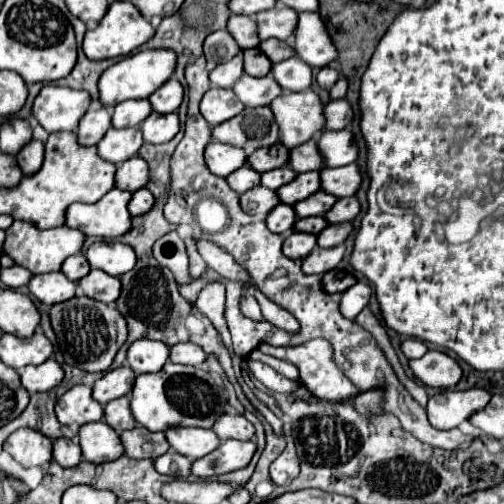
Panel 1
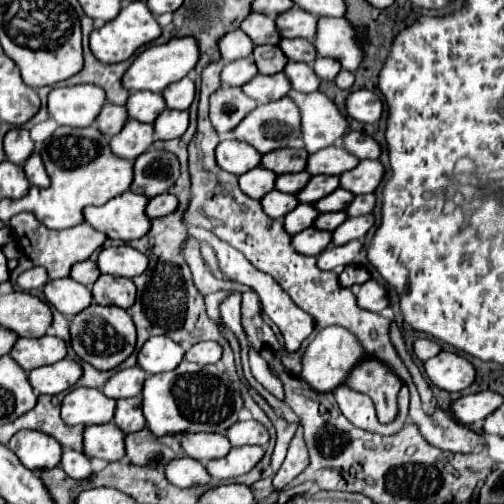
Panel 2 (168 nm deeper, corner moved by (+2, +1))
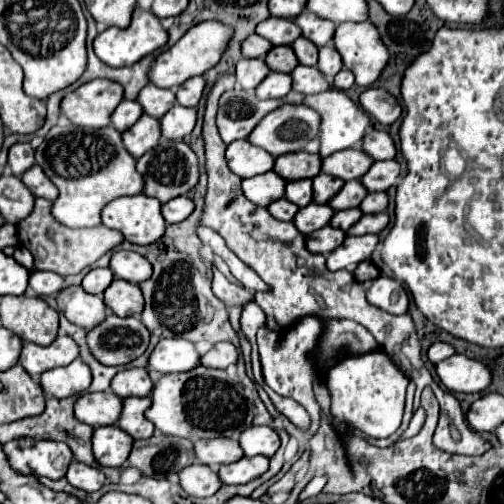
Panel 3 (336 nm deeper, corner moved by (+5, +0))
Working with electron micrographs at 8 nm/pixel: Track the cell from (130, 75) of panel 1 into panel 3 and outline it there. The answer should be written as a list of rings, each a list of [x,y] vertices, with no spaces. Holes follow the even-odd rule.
[[[204,21],[194,25],[192,29],[186,31],[186,35],[180,37],[180,41],[170,47],[168,51],[162,51],[156,61],[152,63],[150,71],[148,71],[148,79],[152,85],[158,85],[162,89],[172,89],[182,85],[186,79],[202,75],[204,71],[208,71],[210,67],[214,67],[220,59],[220,55],[224,53],[224,47],[228,43],[228,39],[232,37],[230,27],[218,23],[218,21]]]

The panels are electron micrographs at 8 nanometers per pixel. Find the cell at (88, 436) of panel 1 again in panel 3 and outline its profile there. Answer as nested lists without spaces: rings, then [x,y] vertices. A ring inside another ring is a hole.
[[[118,425],[94,427],[92,451],[94,459],[102,467],[120,467],[128,459],[130,447],[132,447],[132,437]]]

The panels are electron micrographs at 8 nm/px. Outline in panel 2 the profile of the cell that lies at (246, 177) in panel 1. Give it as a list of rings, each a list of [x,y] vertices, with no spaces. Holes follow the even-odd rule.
[[[257,166],[239,176],[239,186],[253,200],[261,200],[267,192],[271,192],[275,188],[275,180],[277,180],[275,172],[269,172],[267,168]]]

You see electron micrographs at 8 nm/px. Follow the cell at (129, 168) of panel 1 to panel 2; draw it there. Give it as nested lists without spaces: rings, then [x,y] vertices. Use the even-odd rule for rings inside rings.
[[[147,150],[135,160],[135,178],[131,190],[147,198],[173,188],[181,174],[179,158],[169,150]]]

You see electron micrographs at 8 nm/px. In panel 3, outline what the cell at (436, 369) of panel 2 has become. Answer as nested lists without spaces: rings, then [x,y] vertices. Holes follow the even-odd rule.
[[[458,353],[436,363],[436,373],[444,387],[452,393],[484,391],[492,379],[486,365]]]

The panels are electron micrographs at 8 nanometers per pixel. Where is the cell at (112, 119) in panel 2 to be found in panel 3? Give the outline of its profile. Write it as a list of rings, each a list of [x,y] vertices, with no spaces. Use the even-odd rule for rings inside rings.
[[[120,101],[120,105],[114,109],[110,121],[112,121],[112,127],[116,131],[126,131],[128,127],[132,127],[142,115],[142,107],[136,103],[136,101]]]

